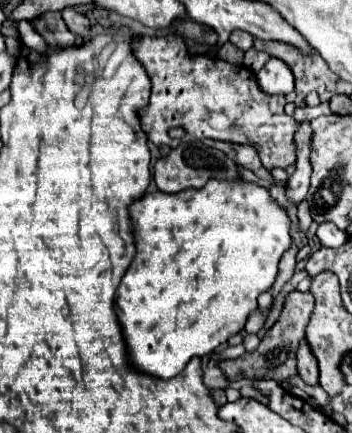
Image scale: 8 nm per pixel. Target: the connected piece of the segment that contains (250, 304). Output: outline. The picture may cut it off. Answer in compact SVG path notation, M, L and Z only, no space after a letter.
M211 179L201 189L181 193L145 193L129 205L129 217L137 253L115 293L115 315L125 339L129 365L157 379L169 379L193 357L213 353L245 327L247 317L257 309L257 297L273 285L279 259L291 245L291 221L267 189L247 181L217 179Z

